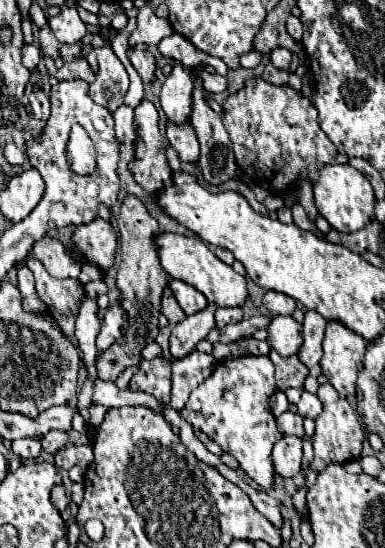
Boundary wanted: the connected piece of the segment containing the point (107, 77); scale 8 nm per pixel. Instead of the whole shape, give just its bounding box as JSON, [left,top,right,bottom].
[85,47,129,111]

